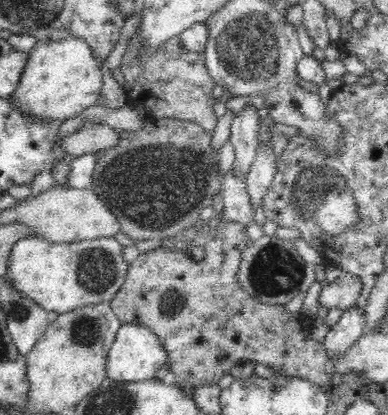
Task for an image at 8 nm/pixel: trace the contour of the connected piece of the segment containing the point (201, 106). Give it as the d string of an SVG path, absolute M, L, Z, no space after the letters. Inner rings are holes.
M140 24L126 40L124 55L118 65L125 78L122 86L127 95L125 106L136 108L154 119L175 117L191 121L213 132L218 123L213 111L213 88L218 86L218 82L207 69L204 51L185 48L179 35L155 45L155 48L146 48Z

